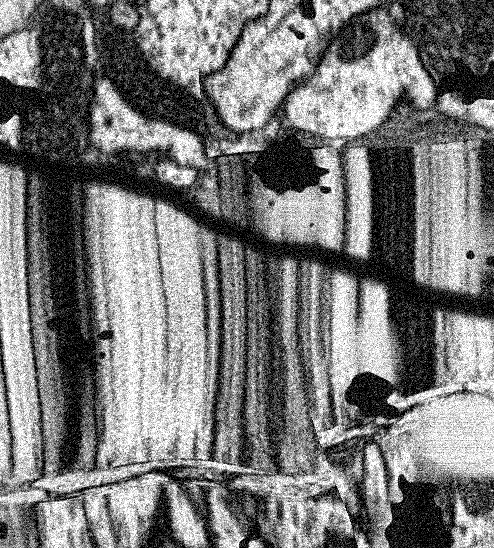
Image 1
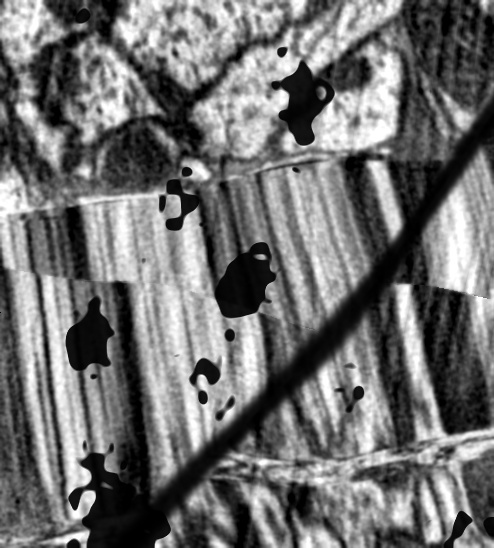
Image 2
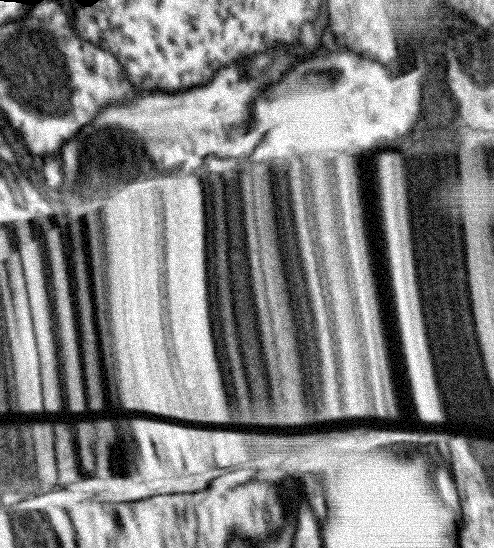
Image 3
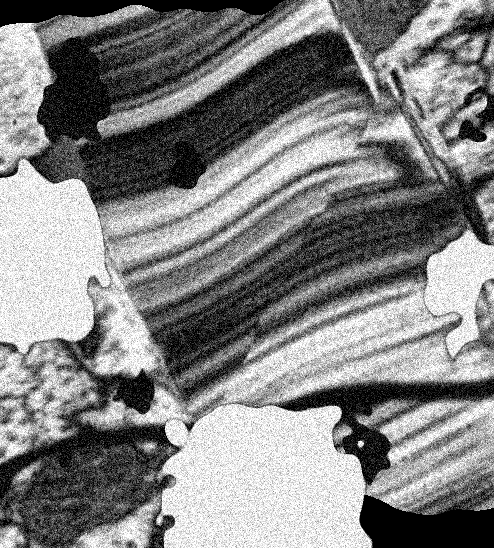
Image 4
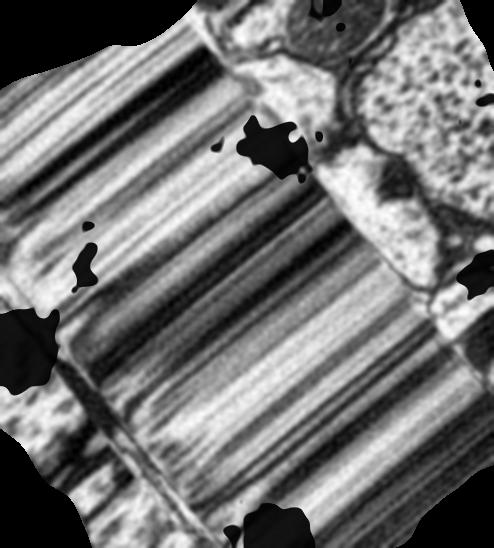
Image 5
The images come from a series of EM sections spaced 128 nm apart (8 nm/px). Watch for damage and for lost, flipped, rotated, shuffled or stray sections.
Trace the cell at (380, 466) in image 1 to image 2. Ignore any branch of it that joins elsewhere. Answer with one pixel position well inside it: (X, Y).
(431, 528)

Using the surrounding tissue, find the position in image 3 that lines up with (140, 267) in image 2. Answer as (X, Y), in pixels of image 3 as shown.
(151, 261)

